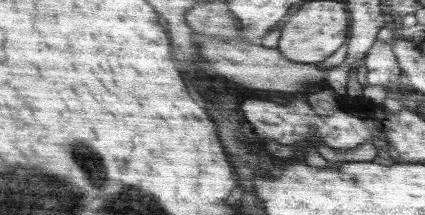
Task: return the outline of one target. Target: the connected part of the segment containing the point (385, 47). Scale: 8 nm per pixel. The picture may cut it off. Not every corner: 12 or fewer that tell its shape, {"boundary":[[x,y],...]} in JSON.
{"boundary":[[376,40],[363,63],[369,84],[396,90],[402,69],[391,44]]}

